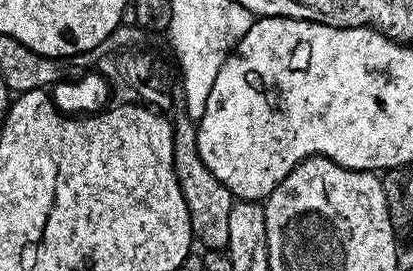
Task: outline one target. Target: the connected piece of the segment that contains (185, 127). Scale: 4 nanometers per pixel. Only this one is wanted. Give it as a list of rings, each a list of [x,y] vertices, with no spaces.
[[[185,113],[179,115],[174,123],[174,171],[178,175],[180,189],[188,205],[194,238],[199,244],[203,243],[206,249],[229,248],[228,219],[236,200],[223,183],[212,177],[208,165],[204,165],[198,152],[198,129],[195,120]]]

